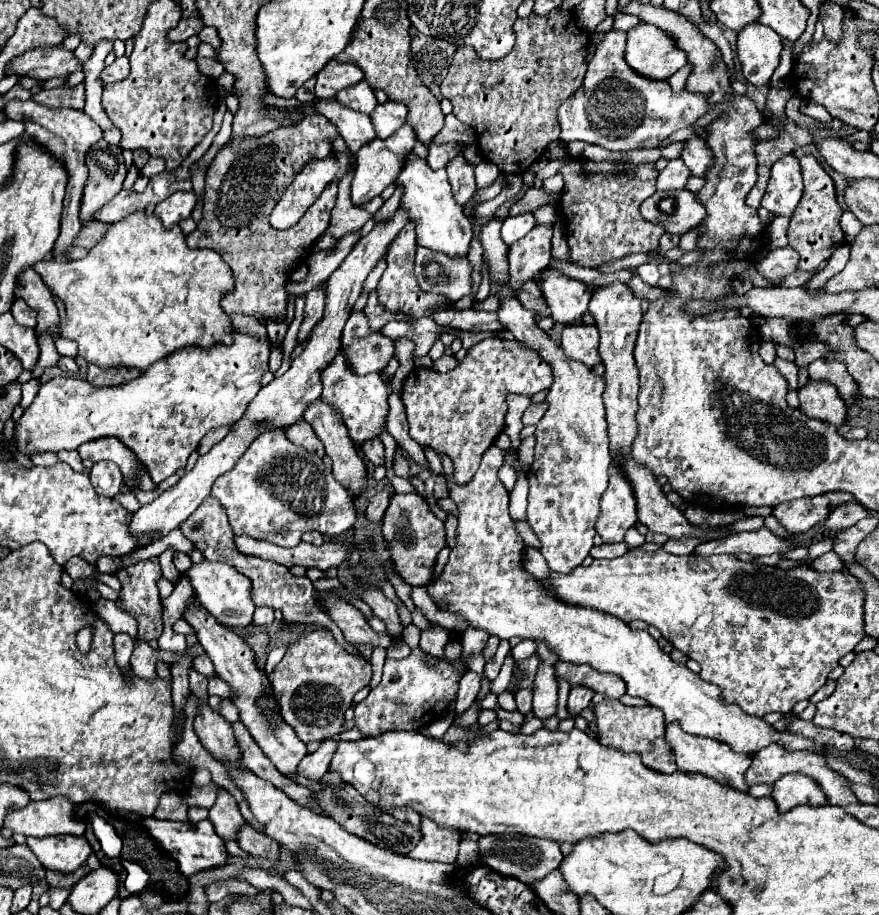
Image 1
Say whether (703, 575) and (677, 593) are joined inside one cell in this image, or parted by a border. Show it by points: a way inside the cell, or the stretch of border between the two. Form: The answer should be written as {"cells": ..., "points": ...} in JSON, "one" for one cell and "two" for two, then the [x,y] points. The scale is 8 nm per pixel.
{"cells":"one","points":[[690,583]]}

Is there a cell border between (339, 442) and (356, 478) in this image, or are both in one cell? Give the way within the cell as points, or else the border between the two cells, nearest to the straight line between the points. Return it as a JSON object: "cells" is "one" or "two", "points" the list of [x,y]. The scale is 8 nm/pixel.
{"cells":"one","points":[[353,460]]}

